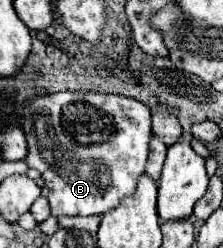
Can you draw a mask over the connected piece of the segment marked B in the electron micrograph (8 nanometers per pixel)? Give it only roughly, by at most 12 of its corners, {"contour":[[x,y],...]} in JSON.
{"contour":[[34,99],[26,163],[52,215],[104,215],[134,191],[144,103]]}

